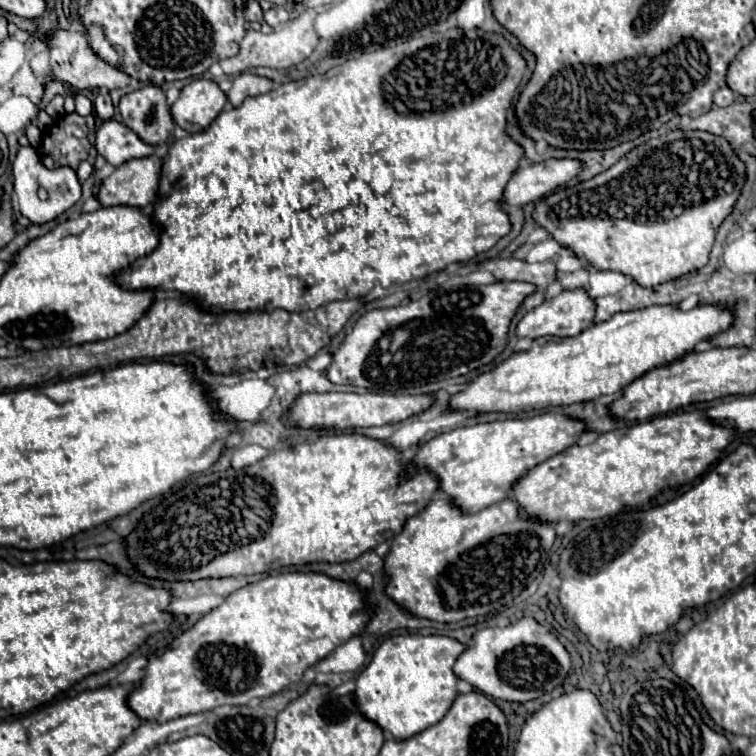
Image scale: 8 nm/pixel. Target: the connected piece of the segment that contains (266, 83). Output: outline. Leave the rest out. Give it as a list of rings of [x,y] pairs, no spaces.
[[[242,73],[232,81],[232,87],[230,87],[230,91],[226,91],[226,97],[234,107],[240,107],[246,97],[264,95],[270,89],[272,89],[270,79],[264,79],[264,77],[252,75],[252,73]]]

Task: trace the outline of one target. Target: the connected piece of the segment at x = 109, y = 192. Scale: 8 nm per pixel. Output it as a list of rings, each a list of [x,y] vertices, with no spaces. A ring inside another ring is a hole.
[[[160,157],[130,159],[102,181],[96,199],[102,207],[128,205],[142,211],[150,209],[158,193],[160,167]]]

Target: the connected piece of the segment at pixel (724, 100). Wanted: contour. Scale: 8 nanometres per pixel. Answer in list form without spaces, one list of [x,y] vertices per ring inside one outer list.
[[[722,87],[722,89],[718,89],[716,95],[714,95],[714,103],[716,103],[718,107],[728,107],[728,105],[734,103],[734,99],[736,99],[736,95],[734,95],[734,91],[732,91],[730,87]]]

